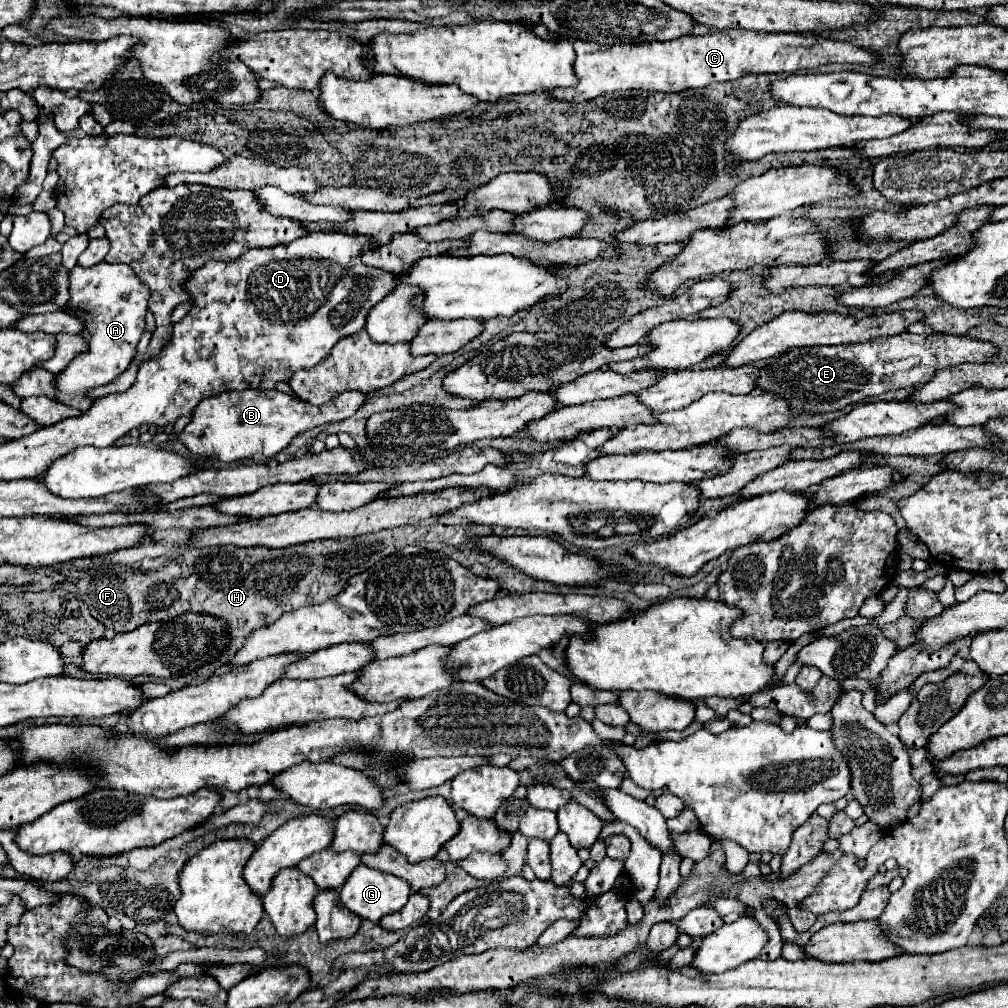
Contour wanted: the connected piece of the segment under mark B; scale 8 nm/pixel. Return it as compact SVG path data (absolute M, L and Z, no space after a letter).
M243 390L221 392L201 400L193 412L191 422L179 434L179 440L189 452L201 458L217 458L221 462L235 462L243 458L271 458L279 454L293 436L315 426L351 418L367 400L365 392L343 392L323 406L311 406L303 400L293 400L289 394L277 390Z

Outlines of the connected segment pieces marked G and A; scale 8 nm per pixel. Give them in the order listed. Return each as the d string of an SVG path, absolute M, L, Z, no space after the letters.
M359 864L339 890L339 898L343 906L355 912L357 916L361 916L363 920L371 920L371 922L379 922L383 916L399 912L407 904L409 894L411 894L411 888L407 886L405 880L399 880L393 874L381 872L377 868L369 868L365 864Z
M99 262L89 268L75 266L71 270L71 304L65 312L79 316L85 322L83 338L89 344L89 352L79 354L71 366L57 374L57 400L81 408L83 412L91 408L91 398L87 392L91 388L109 384L119 374L123 374L129 362L135 358L137 344L145 332L145 312L147 312L149 288L135 276L131 266Z

